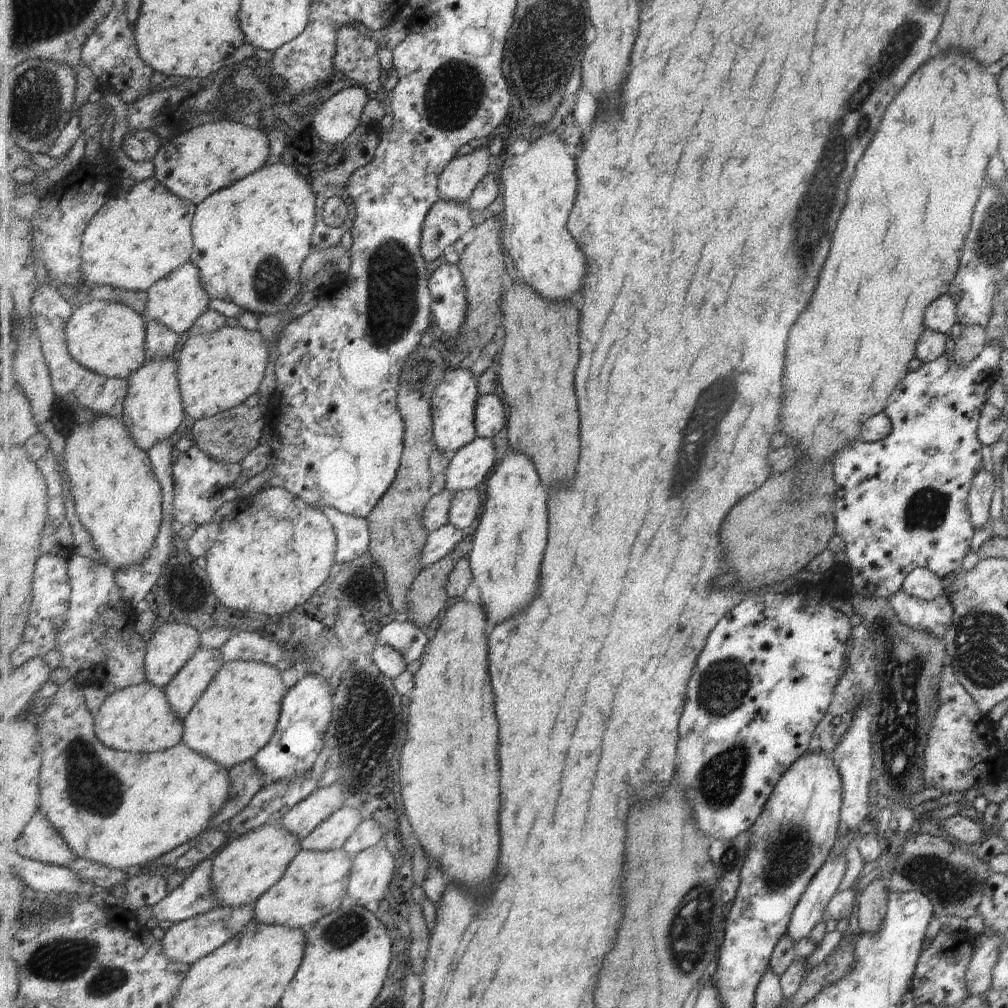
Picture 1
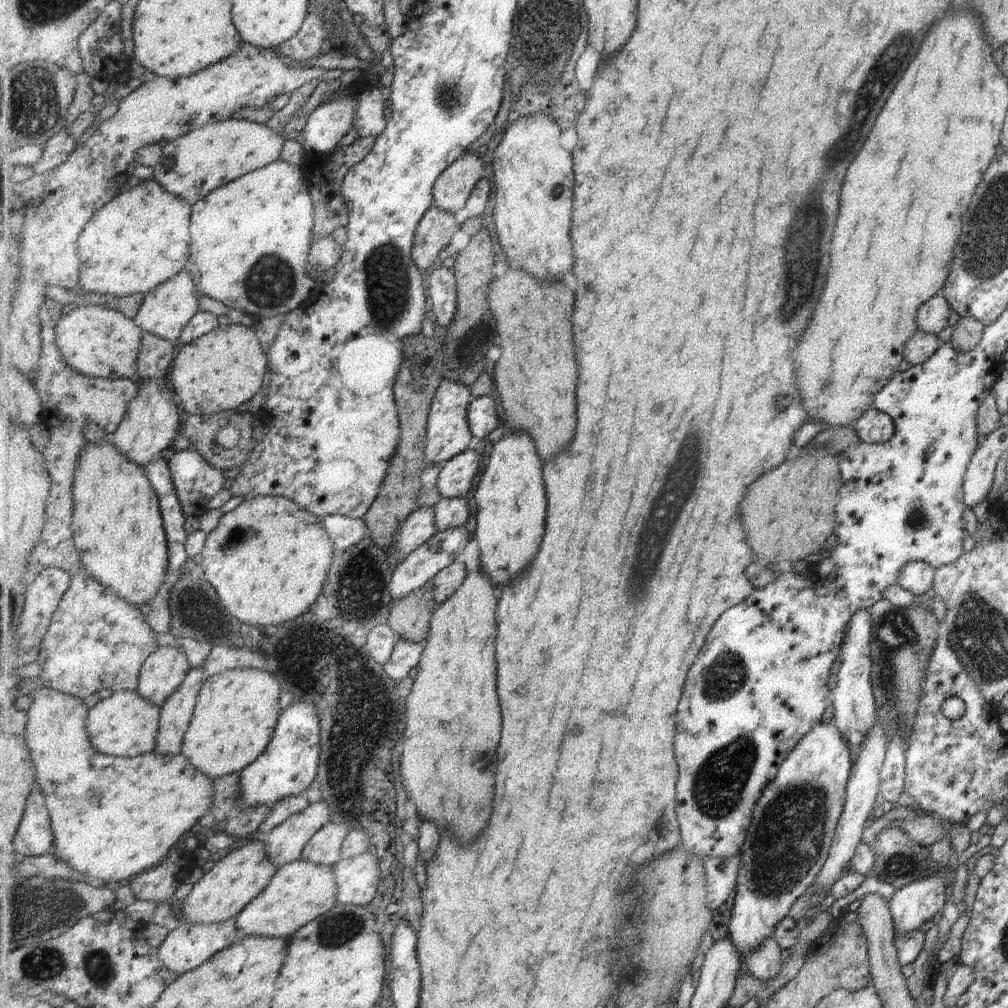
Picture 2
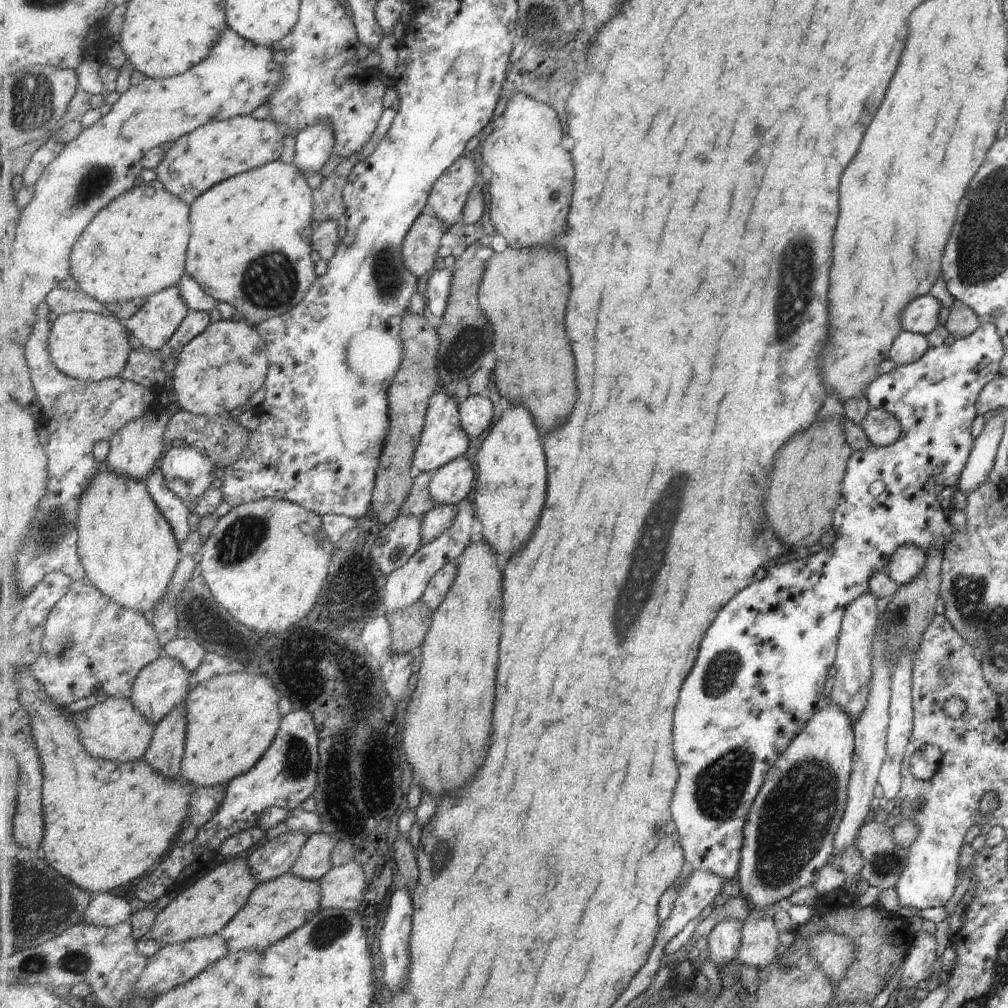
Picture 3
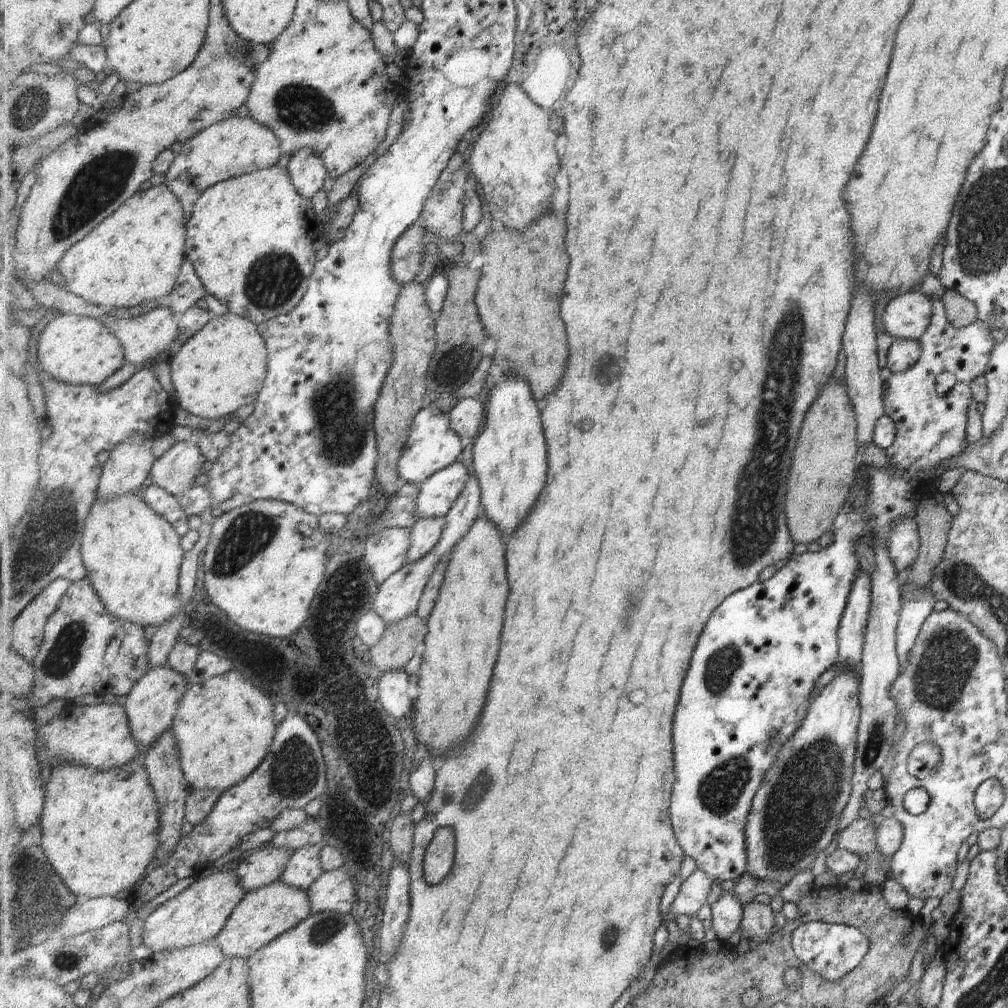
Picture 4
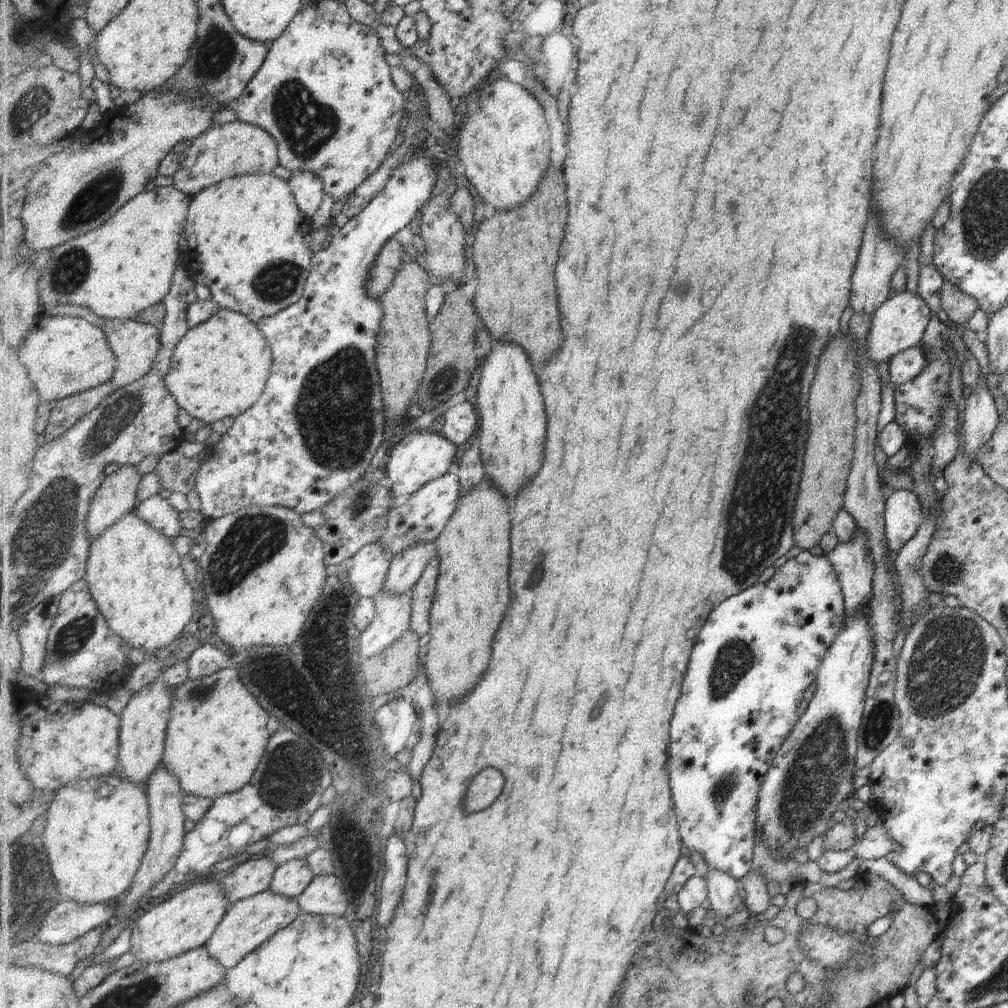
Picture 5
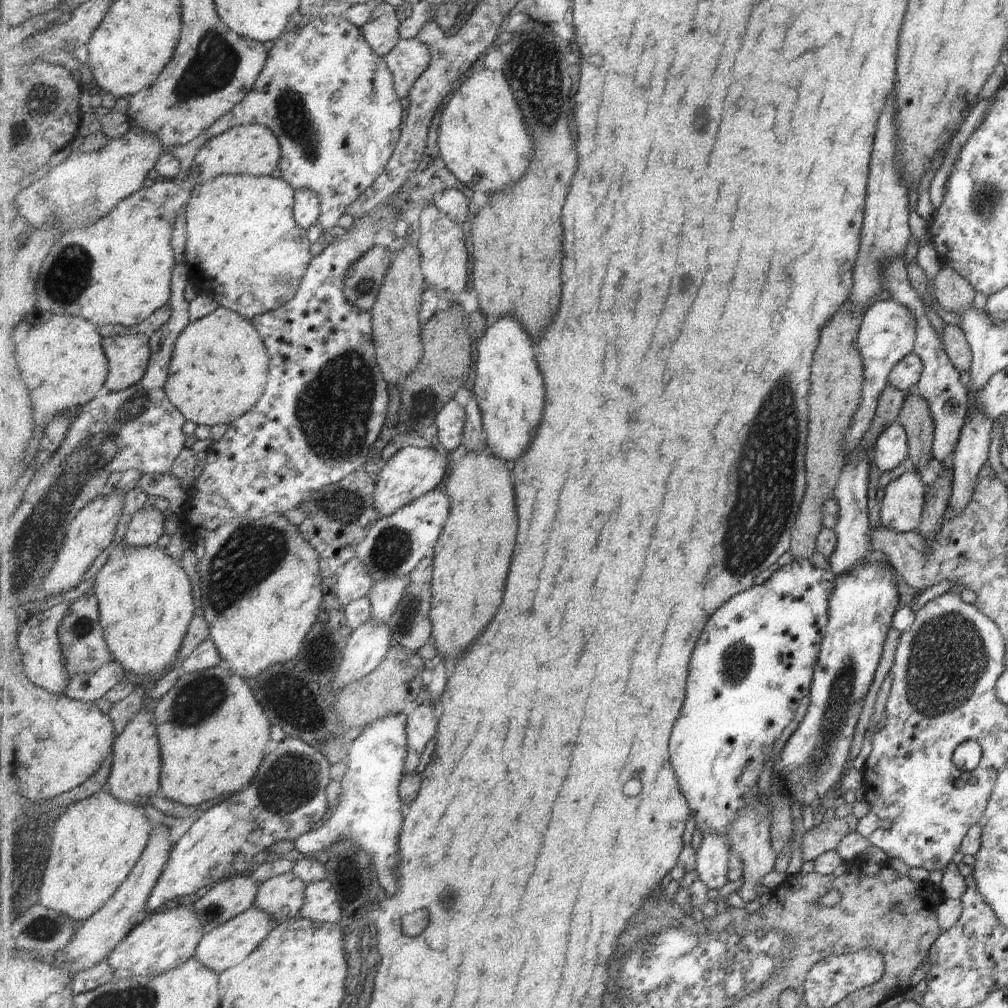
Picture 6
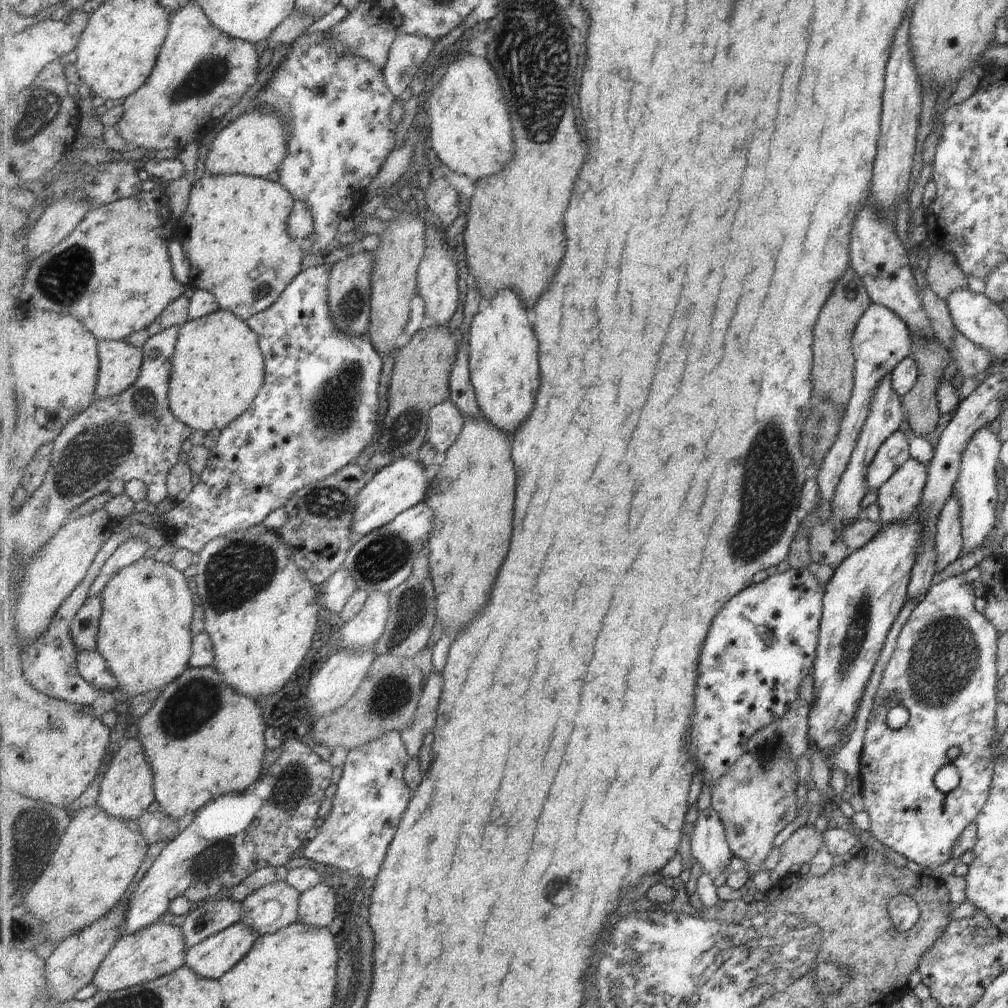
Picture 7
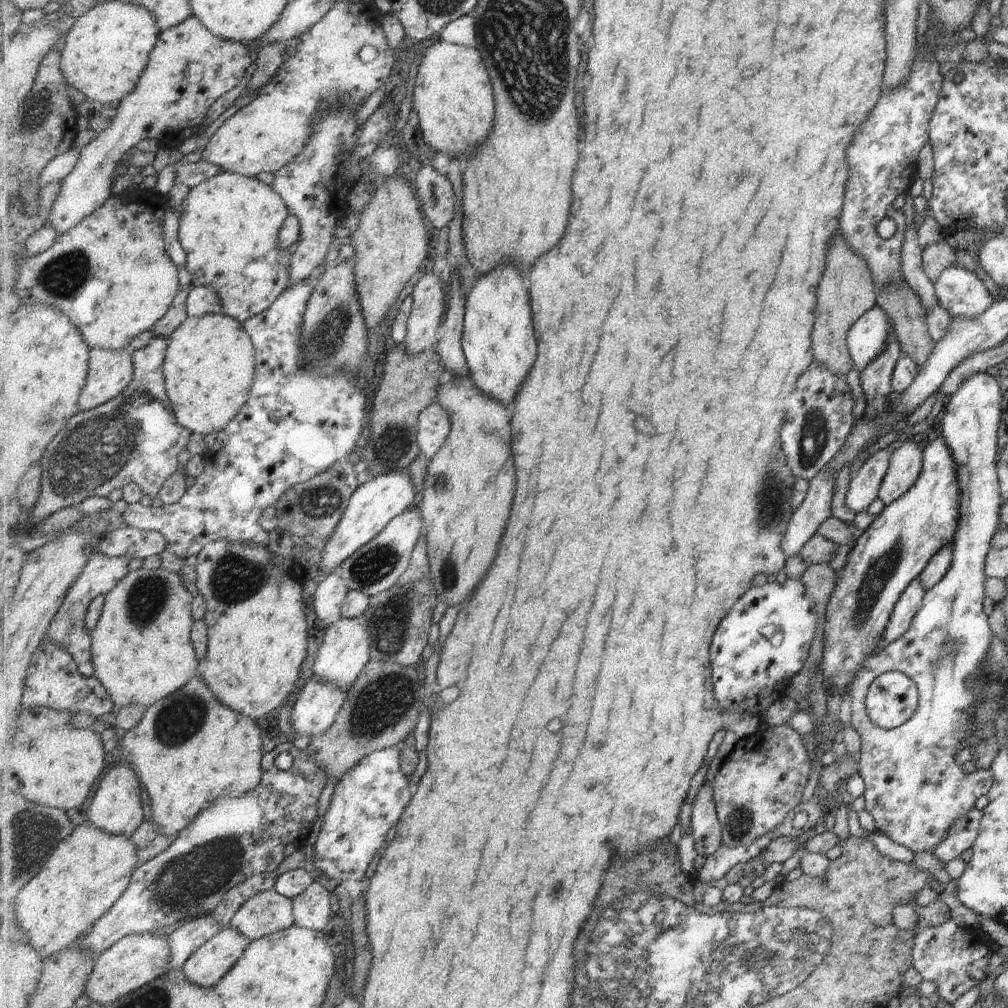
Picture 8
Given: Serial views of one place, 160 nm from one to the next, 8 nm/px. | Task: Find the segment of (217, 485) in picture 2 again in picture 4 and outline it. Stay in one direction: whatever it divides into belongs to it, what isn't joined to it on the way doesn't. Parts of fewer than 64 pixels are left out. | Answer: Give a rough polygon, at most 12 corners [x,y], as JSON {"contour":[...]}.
{"contour":[[193,439],[155,461],[149,483],[179,497],[204,472]]}

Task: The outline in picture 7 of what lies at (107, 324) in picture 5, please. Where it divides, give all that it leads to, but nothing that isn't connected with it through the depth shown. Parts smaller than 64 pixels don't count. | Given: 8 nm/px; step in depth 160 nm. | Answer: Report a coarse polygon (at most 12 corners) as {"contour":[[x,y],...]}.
{"contour":[[101,340],[96,398],[123,394],[142,373],[143,352]]}

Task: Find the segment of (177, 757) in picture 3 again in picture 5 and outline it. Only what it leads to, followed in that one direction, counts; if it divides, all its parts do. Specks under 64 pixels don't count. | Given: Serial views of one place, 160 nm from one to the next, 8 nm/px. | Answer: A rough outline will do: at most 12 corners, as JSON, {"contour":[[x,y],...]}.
{"contour":[[161,763],[144,789],[150,847],[128,893],[115,903],[117,930],[139,898],[175,868],[187,834],[184,792]]}

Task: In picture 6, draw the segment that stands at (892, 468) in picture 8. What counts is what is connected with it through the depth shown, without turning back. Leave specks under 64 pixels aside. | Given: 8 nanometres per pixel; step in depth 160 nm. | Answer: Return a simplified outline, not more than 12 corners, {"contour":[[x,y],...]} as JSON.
{"contour":[[908,467],[884,486],[878,515],[894,533],[917,530],[924,484]]}

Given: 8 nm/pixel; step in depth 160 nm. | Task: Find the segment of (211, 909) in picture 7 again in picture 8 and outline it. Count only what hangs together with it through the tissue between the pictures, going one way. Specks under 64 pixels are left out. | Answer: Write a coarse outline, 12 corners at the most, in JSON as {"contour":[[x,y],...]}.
{"contour":[[213,913],[185,921],[170,935],[171,969],[224,926]]}

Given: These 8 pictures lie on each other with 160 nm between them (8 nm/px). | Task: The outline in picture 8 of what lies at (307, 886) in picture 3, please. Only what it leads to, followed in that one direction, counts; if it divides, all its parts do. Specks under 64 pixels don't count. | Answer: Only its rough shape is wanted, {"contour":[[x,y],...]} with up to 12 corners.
{"contour":[[232,926],[198,948],[182,969],[215,988],[250,942]]}

